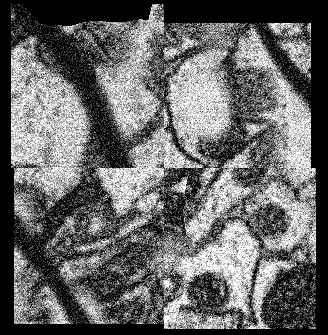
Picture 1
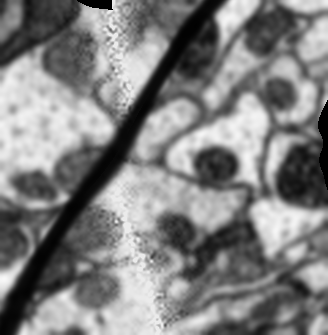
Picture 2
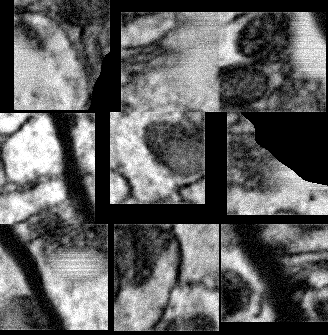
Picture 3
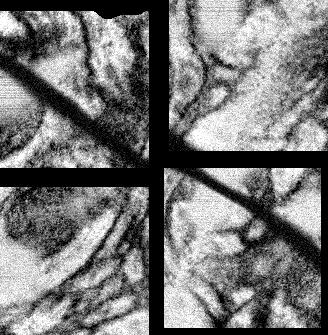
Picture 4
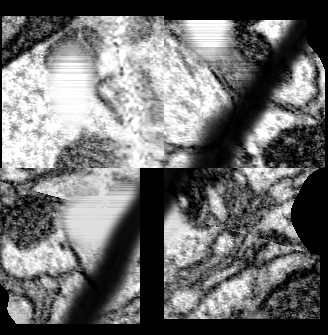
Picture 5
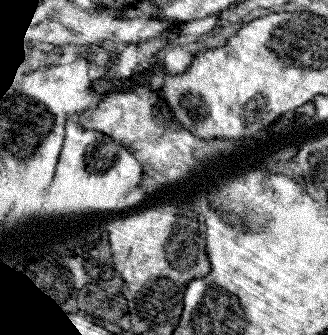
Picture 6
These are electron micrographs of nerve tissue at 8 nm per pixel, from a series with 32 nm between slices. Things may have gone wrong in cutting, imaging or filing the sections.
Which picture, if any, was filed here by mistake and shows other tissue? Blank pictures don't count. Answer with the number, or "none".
4

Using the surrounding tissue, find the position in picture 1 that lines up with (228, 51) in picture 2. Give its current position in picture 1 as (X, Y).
(213, 184)

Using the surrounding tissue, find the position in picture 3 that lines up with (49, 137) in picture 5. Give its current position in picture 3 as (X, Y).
(98, 298)

